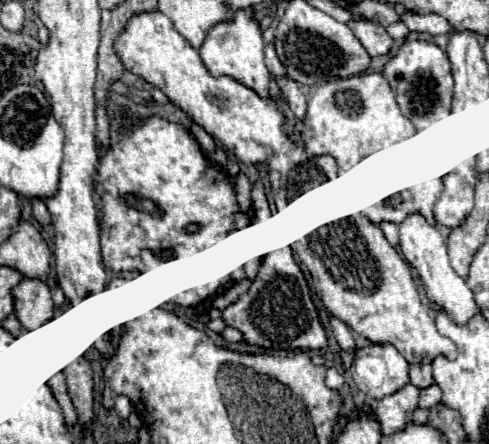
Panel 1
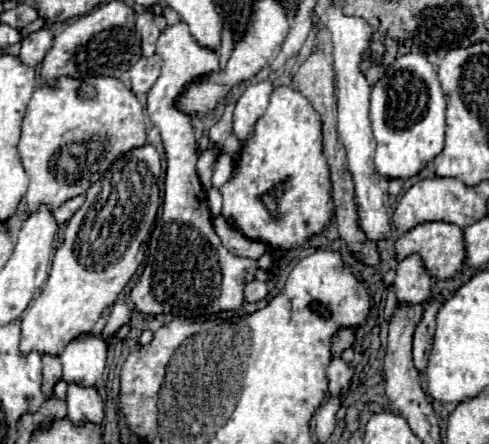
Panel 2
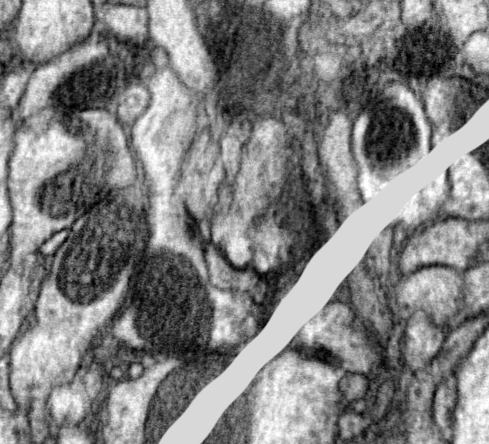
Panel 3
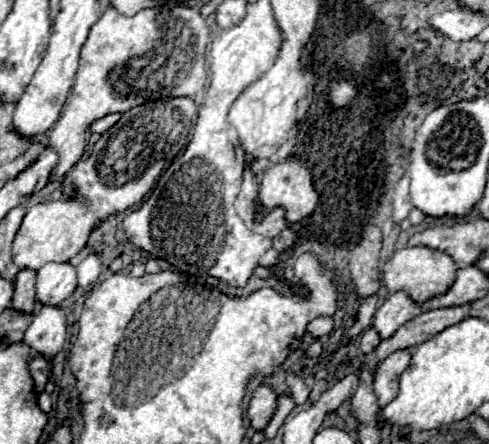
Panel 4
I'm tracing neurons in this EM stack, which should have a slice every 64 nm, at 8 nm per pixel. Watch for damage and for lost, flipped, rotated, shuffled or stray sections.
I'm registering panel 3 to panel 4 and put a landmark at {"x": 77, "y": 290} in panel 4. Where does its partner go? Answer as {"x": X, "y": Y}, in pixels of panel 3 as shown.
{"x": 87, "y": 411}

